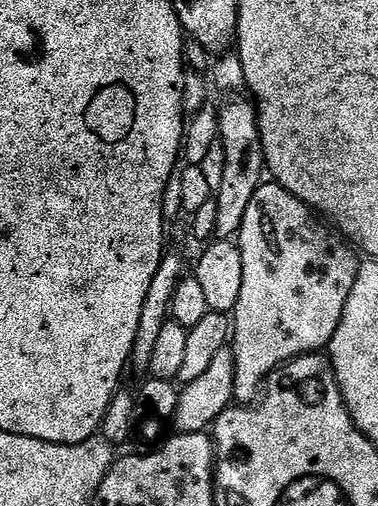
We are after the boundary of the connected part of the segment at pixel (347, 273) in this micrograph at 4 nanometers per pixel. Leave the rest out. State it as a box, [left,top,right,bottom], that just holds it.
[230,180,361,404]

